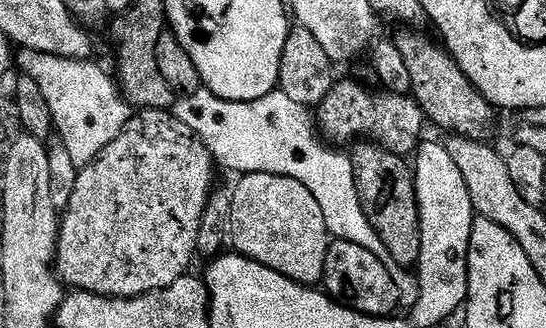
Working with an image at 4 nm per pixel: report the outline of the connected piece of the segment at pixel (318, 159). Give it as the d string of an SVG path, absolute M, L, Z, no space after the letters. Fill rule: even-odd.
M201 87L192 94L177 98L172 112L178 121L189 126L208 146L213 160L219 166L221 163L226 170L236 171L240 175L274 173L302 181L302 185L314 193L314 201L322 205L322 217L326 217L329 236L333 240L354 241L354 245L362 245L378 256L390 269L394 285L398 285L401 308L406 309L421 302L419 278L409 268L397 265L394 257L390 257L386 245L382 245L382 237L378 237L370 221L366 221L352 172L351 158L345 152L344 155L340 152L343 150L333 149L325 142L309 108L298 105L298 101L290 101L290 97L278 89L258 101L235 103Z

